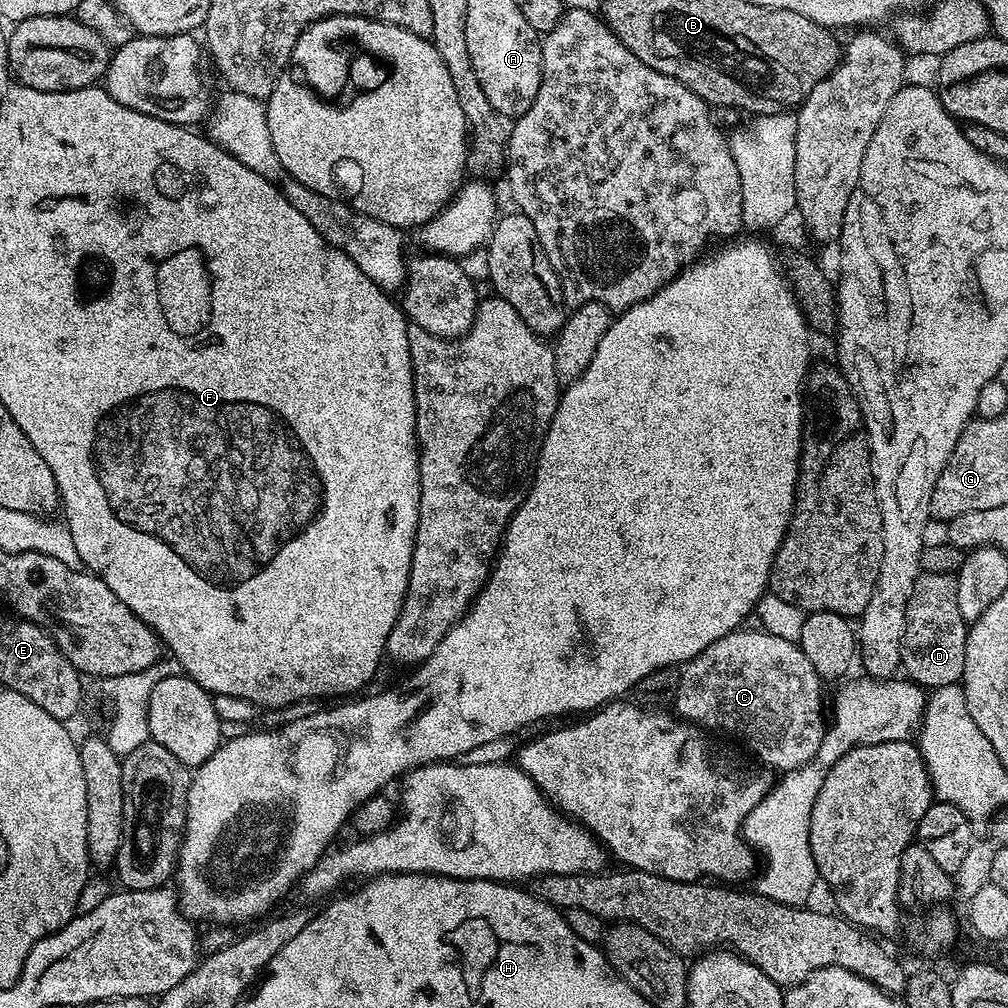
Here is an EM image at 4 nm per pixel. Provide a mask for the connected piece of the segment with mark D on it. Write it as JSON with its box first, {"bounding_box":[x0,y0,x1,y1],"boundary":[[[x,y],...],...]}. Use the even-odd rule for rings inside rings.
{"bounding_box":[900,571,969,690],"boundary":[[[921,571],[906,606],[906,626],[900,639],[900,663],[907,679],[925,690],[959,685],[966,666],[969,625],[958,611],[958,586],[953,574]]]}

